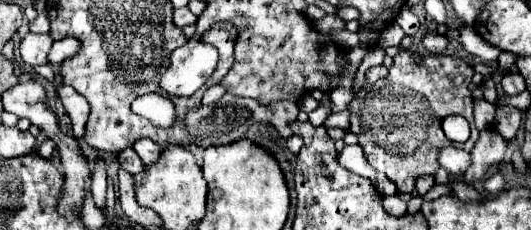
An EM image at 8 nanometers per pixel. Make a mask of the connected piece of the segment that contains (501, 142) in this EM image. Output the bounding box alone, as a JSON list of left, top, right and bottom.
[465,126,509,184]

